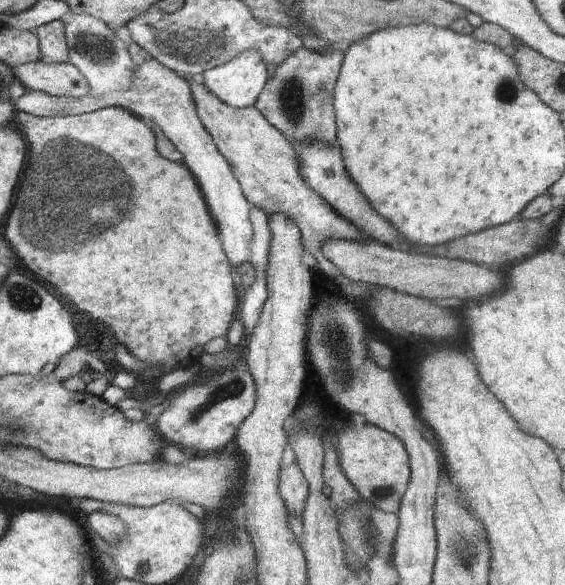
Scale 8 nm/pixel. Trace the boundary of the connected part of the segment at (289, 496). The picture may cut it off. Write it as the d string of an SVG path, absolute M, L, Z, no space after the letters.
M293 463L279 471L278 491L289 515L301 517L305 501L309 496L308 482L298 463Z

